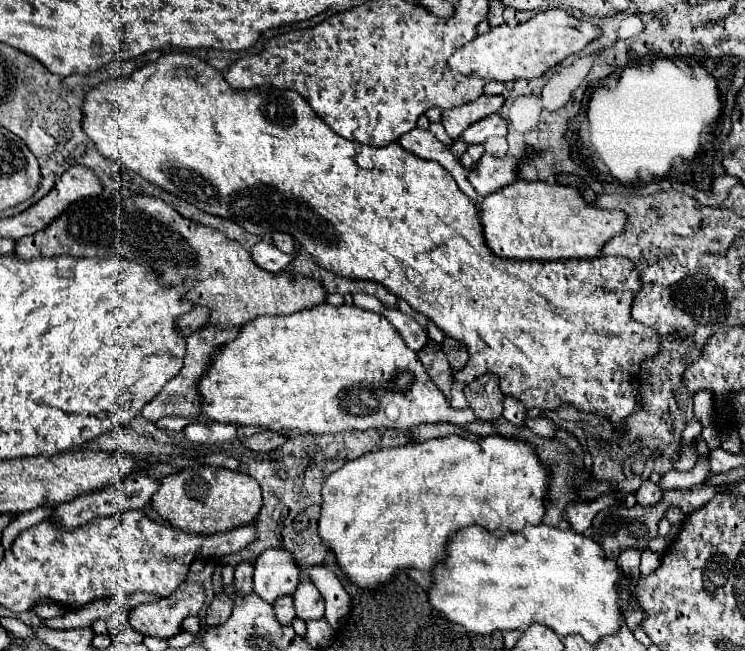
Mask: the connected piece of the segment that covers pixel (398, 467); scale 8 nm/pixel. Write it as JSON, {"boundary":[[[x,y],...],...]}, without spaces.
{"boundary":[[[458,434],[452,436],[444,436],[444,438],[434,438],[434,440],[426,440],[426,442],[410,442],[404,446],[396,446],[396,448],[380,448],[376,452],[368,452],[362,454],[356,460],[346,462],[342,468],[338,468],[336,472],[332,472],[322,486],[322,510],[320,510],[320,518],[318,518],[318,536],[322,538],[324,546],[328,546],[334,554],[336,554],[336,562],[342,568],[342,572],[346,574],[346,578],[354,584],[360,586],[364,590],[378,590],[380,586],[392,582],[392,576],[396,576],[398,570],[404,568],[416,568],[416,570],[424,570],[430,572],[436,564],[446,560],[446,546],[442,546],[442,542],[446,542],[448,538],[452,538],[460,528],[470,526],[470,524],[480,524],[482,528],[486,528],[490,534],[502,536],[504,532],[518,532],[524,528],[524,524],[540,524],[542,516],[544,516],[544,496],[548,492],[550,486],[550,468],[548,464],[544,464],[534,448],[526,442],[518,442],[512,438],[502,438],[502,436],[486,436],[480,438],[476,442],[462,438]]]}

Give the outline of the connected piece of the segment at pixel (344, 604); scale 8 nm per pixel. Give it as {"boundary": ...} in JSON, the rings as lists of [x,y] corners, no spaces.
{"boundary":[[[310,566],[308,568],[310,580],[318,586],[320,594],[326,600],[326,614],[324,618],[330,622],[332,628],[340,626],[340,620],[346,618],[352,610],[352,600],[340,580],[330,572],[326,566]]]}

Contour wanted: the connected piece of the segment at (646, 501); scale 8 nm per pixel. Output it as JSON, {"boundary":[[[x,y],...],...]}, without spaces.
{"boundary":[[[648,480],[642,482],[642,486],[636,490],[636,502],[640,506],[654,506],[656,502],[660,502],[660,498],[662,498],[662,490]]]}

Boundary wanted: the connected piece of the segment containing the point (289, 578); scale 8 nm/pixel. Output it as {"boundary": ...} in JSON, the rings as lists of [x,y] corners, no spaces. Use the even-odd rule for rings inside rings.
{"boundary":[[[264,550],[254,560],[254,592],[274,604],[276,598],[294,594],[300,582],[300,568],[288,550]]]}

